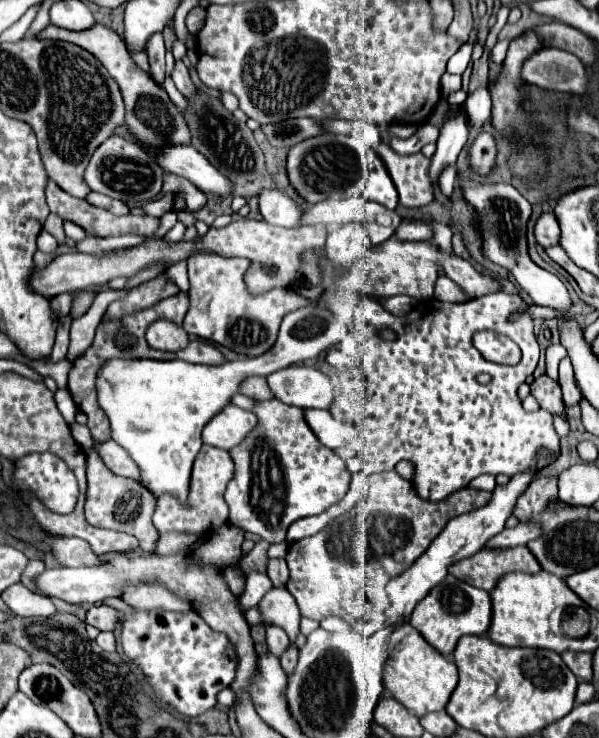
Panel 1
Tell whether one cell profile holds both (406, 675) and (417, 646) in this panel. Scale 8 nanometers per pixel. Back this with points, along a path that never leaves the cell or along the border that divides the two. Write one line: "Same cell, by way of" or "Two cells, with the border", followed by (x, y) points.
Same cell, by way of (400, 661)

